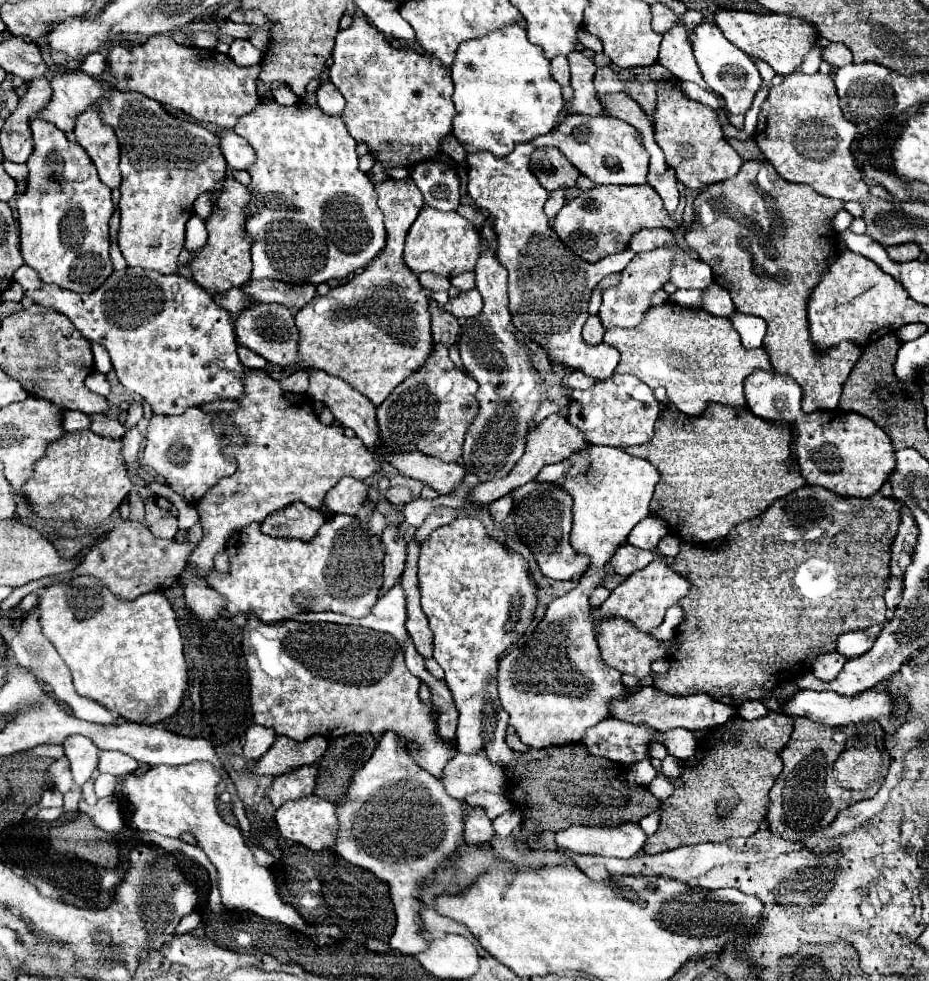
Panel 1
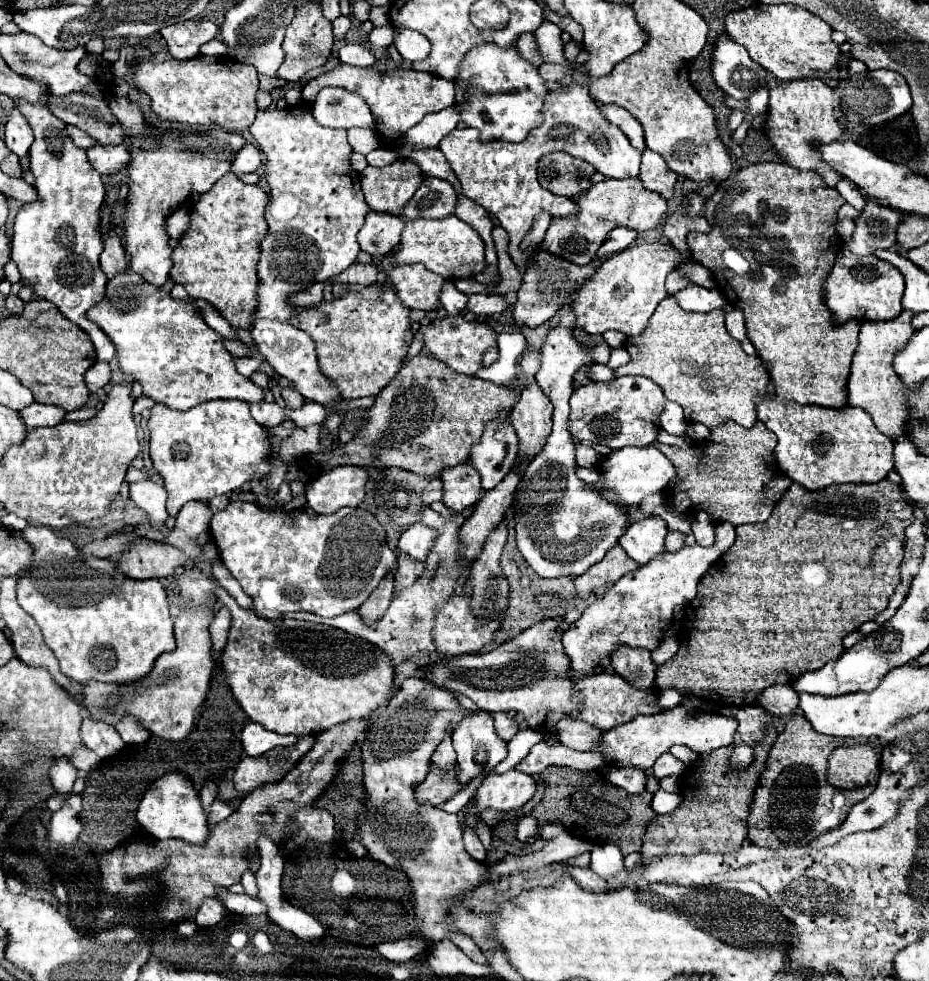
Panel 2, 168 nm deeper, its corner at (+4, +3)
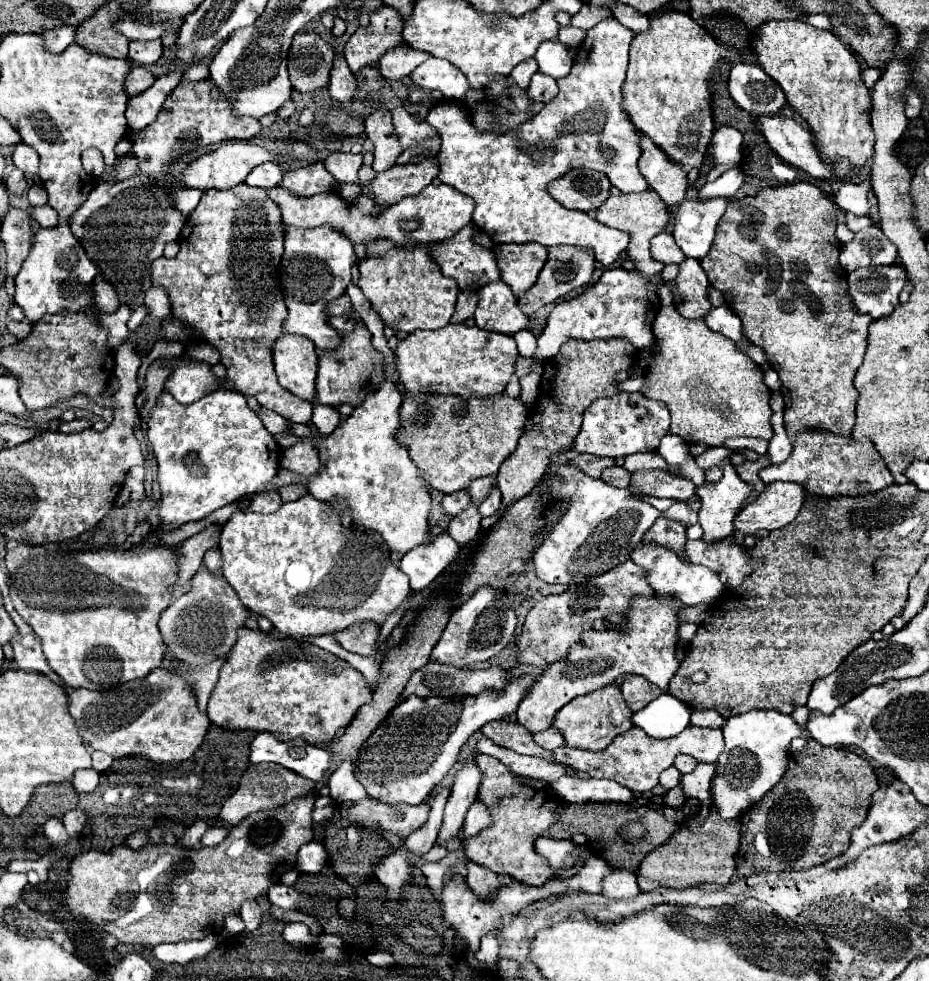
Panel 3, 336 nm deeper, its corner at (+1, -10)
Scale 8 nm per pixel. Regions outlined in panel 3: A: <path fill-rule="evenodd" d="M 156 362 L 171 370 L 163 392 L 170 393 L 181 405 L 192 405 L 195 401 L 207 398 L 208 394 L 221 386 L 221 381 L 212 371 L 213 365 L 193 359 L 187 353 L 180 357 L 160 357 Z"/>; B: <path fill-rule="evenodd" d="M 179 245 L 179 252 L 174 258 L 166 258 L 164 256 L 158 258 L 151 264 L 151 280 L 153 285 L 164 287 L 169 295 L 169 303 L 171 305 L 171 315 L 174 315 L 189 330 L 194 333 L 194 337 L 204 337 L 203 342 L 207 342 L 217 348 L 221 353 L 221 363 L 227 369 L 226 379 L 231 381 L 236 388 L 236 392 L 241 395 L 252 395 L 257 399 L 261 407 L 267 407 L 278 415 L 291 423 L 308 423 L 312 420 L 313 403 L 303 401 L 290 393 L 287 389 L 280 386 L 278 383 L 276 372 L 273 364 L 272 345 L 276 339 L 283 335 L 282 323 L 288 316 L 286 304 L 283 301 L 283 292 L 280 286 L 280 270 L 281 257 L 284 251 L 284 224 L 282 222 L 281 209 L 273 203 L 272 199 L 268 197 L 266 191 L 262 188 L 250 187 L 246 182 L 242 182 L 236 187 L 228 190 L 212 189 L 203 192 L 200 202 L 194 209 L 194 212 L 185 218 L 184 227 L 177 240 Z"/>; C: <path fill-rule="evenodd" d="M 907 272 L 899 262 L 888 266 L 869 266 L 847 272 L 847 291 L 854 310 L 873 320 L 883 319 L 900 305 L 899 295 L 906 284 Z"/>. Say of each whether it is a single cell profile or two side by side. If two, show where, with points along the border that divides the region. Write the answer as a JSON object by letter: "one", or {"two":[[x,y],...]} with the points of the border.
{"A":"one","B":"one","C":"one"}

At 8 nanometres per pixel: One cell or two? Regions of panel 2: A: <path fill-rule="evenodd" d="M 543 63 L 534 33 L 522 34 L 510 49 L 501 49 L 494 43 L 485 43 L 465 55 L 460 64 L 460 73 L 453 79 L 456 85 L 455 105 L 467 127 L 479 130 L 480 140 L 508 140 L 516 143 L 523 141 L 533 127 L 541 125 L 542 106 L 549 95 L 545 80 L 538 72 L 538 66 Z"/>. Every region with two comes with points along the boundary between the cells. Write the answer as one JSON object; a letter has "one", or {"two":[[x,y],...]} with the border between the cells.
{"A":{"two":[[514,46],[521,58],[537,67]]}}

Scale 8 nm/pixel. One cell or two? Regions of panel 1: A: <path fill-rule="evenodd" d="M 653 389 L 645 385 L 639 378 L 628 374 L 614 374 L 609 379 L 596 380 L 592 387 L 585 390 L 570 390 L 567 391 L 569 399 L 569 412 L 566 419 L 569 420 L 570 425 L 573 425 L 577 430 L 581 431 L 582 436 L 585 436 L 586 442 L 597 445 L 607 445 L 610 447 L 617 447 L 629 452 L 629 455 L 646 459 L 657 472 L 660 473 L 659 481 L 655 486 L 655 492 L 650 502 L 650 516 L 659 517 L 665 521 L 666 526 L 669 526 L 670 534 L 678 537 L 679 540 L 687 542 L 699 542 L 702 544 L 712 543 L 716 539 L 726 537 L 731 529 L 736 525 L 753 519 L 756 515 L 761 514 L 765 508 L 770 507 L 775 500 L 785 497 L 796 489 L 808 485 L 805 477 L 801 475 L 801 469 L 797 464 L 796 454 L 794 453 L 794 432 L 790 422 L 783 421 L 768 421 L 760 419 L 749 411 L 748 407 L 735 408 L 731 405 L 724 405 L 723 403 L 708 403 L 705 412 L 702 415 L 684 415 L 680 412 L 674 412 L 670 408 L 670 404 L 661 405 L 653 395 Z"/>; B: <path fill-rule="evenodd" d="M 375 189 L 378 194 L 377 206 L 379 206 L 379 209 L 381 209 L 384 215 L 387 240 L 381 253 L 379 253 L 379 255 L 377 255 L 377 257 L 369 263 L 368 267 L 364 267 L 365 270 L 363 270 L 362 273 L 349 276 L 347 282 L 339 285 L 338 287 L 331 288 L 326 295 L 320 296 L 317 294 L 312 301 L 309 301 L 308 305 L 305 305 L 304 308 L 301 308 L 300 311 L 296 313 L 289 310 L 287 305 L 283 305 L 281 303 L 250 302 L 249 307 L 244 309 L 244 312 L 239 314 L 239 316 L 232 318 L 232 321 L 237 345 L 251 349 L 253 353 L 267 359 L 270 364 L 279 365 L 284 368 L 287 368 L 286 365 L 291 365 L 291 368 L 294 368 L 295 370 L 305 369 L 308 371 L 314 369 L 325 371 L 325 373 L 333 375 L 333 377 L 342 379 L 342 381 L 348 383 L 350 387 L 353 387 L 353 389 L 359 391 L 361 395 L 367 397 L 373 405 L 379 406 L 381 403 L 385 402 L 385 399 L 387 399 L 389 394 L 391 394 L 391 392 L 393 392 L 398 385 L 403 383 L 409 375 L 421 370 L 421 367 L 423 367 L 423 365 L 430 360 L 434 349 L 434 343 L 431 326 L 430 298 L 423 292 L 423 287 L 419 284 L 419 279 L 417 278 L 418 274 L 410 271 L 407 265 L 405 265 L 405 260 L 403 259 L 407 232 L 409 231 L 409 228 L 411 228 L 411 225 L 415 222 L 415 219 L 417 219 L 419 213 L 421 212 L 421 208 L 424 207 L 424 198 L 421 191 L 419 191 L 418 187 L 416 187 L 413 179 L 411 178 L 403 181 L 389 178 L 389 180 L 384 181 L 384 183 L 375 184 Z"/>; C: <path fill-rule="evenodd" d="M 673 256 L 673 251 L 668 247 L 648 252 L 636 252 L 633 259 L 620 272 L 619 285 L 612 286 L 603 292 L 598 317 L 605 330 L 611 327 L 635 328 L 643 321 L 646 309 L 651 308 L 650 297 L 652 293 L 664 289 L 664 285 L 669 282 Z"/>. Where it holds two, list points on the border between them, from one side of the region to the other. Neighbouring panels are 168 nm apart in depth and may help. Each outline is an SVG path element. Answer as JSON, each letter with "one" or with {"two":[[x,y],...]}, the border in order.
{"A":{"two":[[661,405],[659,415],[653,424],[651,437],[641,444],[630,444],[620,447]]},"B":{"two":[[295,313],[293,315],[294,324],[299,338],[297,342],[297,362],[294,368]]},"C":"one"}

